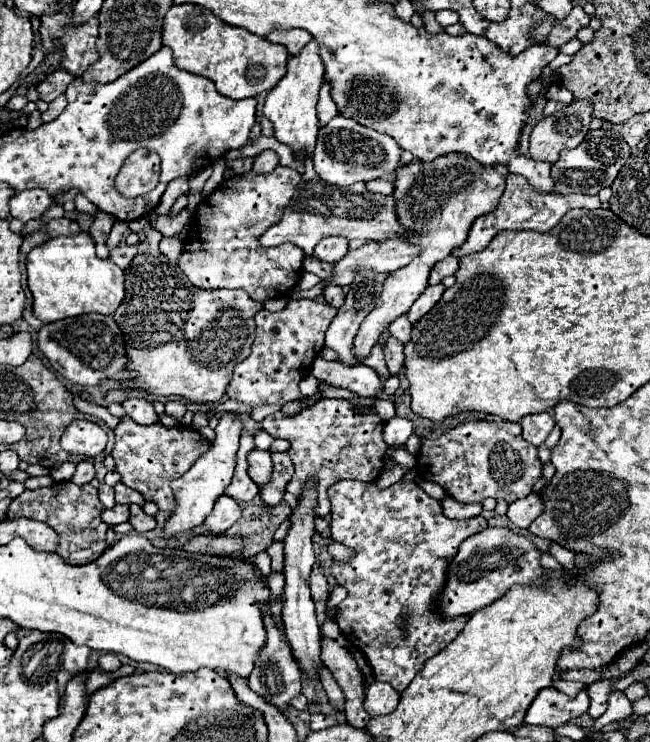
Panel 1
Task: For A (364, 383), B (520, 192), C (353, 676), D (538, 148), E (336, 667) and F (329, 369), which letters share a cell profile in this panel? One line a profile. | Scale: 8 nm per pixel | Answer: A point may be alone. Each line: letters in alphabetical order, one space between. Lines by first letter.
A F
B
C E
D

